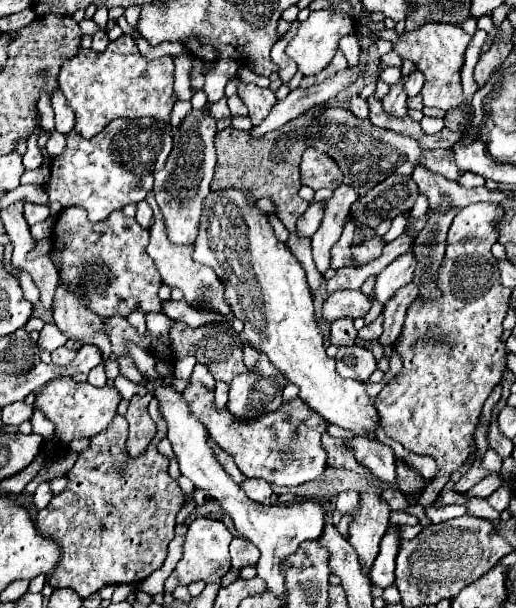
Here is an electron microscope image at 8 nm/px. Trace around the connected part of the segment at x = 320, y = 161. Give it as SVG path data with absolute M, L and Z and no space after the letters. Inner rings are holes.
M307 147L301 161L301 183L311 189L337 189L343 185L343 173L335 159L323 151Z

